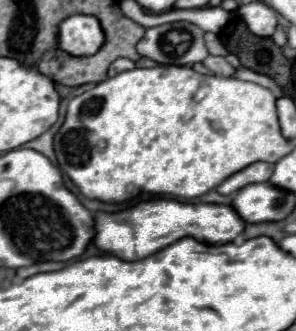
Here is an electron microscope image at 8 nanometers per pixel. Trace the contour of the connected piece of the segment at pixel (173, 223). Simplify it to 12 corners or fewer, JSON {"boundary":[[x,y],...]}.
{"boundary":[[152,199],[96,213],[96,247],[144,259],[182,237],[222,245],[230,205]]}

